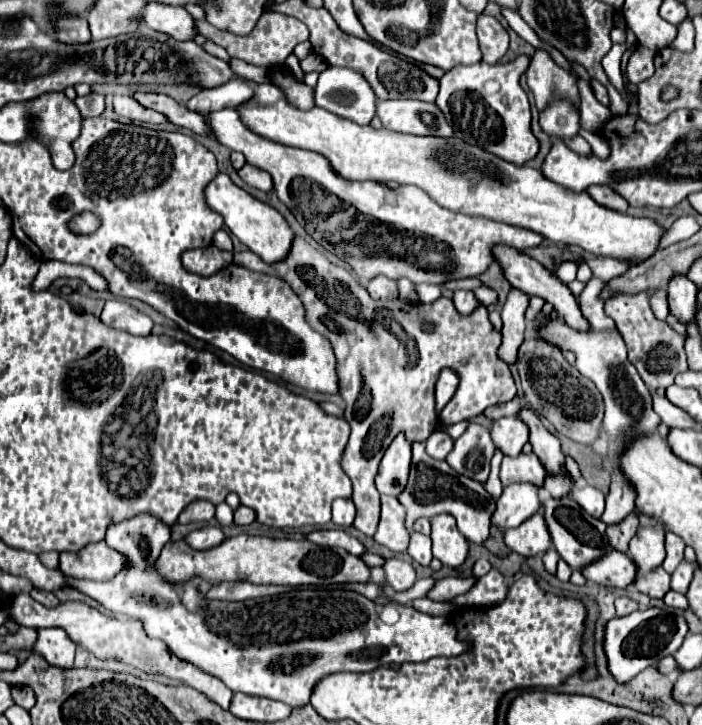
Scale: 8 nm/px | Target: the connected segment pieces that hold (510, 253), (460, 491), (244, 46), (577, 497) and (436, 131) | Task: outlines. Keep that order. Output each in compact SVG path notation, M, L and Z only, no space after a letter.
M498 245L498 247L494 249L494 257L496 257L496 261L500 261L506 279L508 279L516 289L522 289L526 295L538 295L538 297L542 297L546 303L550 303L550 305L554 307L558 319L566 321L566 325L570 325L572 329L590 329L590 323L588 323L588 319L582 315L576 297L572 295L572 291L568 289L568 285L564 285L552 271L548 271L546 267L542 267L538 261L534 261L534 259L528 257L526 253L516 251L516 249L510 249L510 247L506 247L506 245Z
M412 443L412 469L406 489L402 491L402 497L398 497L400 503L406 507L406 527L412 529L412 523L418 517L434 517L440 513L450 513L458 521L460 533L470 541L482 545L490 537L492 527L492 513L496 499L484 489L482 483L468 479L454 469L446 461L438 461L430 457L424 451L424 443Z
M266 11L260 15L258 25L248 33L248 35L234 35L234 33L226 33L220 31L216 27L212 27L206 21L194 21L198 25L198 33L212 39L216 45L224 47L228 51L230 57L238 57L246 63L258 65L258 67L270 67L270 65L280 65L284 63L284 59L292 53L295 46L309 39L309 30L306 25L294 17L286 17L282 13L272 13Z
M576 487L570 497L586 511L590 513L592 517L600 517L602 515L602 509L604 509L604 493L598 491L596 487Z
M412 99L376 101L376 115L380 117L382 127L390 131L436 137L452 135L452 127L446 123L442 111L434 103Z

